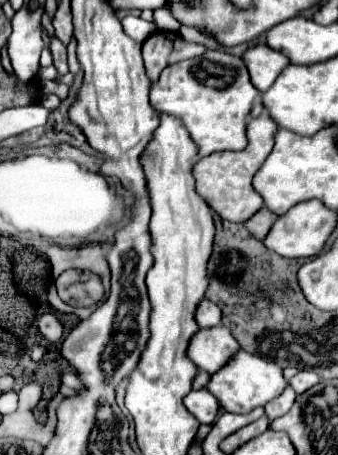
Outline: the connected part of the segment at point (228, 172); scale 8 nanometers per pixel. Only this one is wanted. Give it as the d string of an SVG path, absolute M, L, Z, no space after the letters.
M262 113L260 117L256 117L256 119L252 119L248 123L248 147L244 151L212 153L208 157L202 157L194 165L194 177L196 177L196 189L198 189L198 193L206 199L206 203L222 219L244 223L256 211L260 211L264 207L264 199L252 187L252 177L262 167L262 163L266 161L266 157L270 155L270 151L274 147L274 135L276 135L278 129L280 129L278 123L268 113Z

